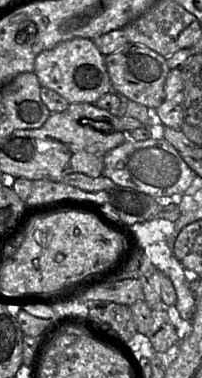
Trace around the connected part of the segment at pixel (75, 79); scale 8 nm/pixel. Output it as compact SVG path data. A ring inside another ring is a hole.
M73 38L40 52L34 62L40 85L50 88L70 103L95 103L107 93L115 93L105 62L93 39Z

